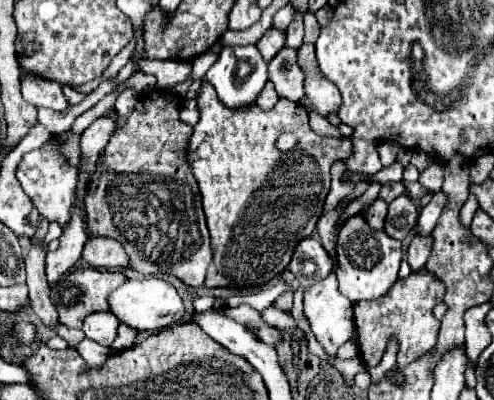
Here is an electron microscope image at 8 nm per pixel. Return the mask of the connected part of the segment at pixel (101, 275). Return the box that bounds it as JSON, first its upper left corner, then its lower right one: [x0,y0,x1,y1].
[51,269,127,329]

